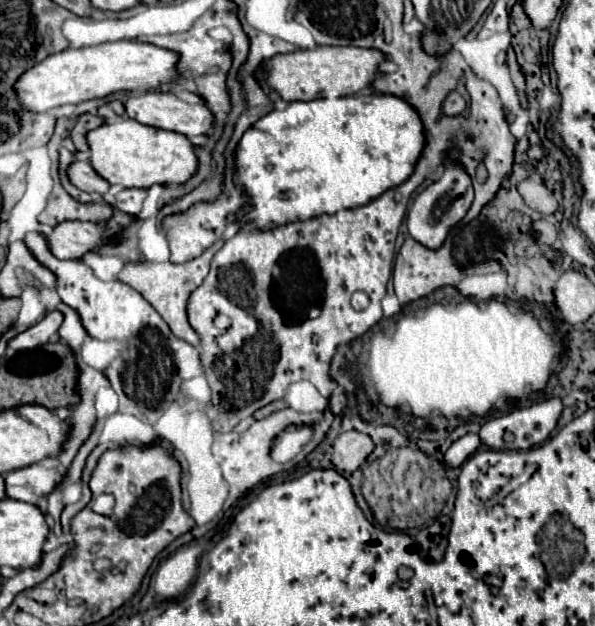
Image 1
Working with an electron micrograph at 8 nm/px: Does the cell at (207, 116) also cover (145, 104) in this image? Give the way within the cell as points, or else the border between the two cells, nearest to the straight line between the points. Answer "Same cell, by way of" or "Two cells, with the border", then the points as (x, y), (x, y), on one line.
Same cell, by way of (163, 113)

